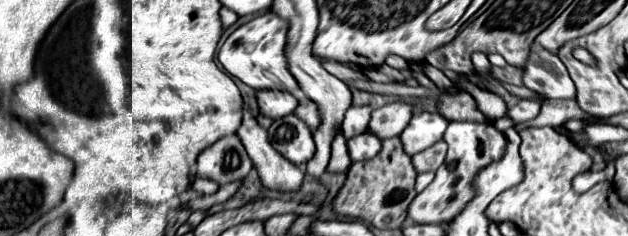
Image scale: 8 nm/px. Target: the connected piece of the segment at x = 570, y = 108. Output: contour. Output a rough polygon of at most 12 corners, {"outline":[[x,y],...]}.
{"outline":[[544,100],[540,116],[518,124],[558,128],[568,120],[596,122],[572,100]]}

